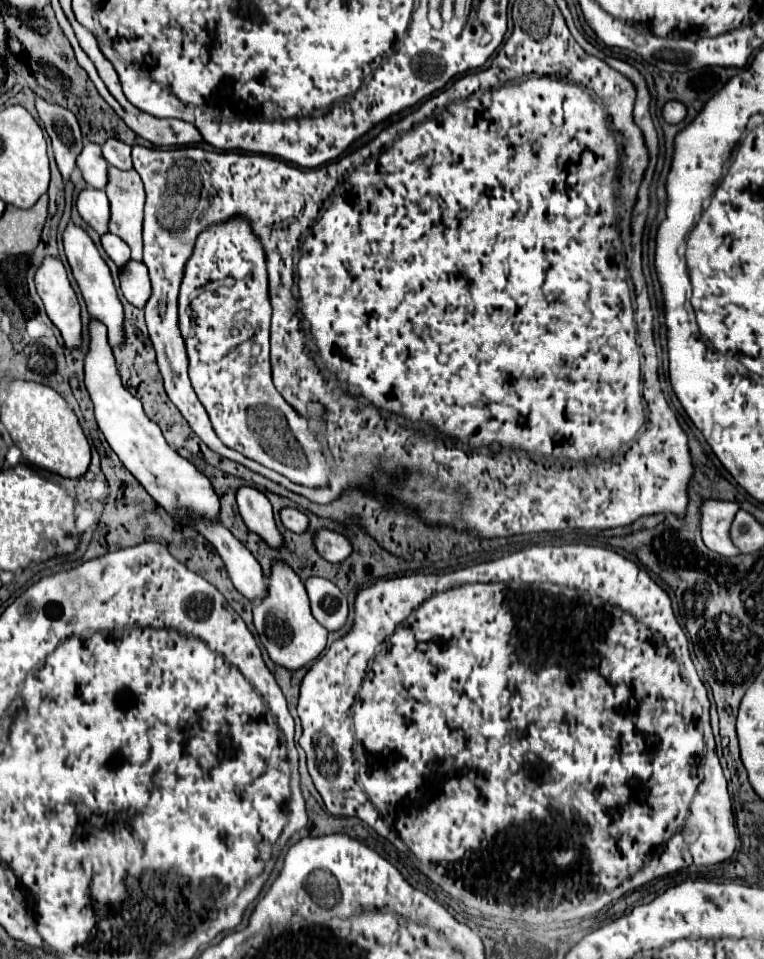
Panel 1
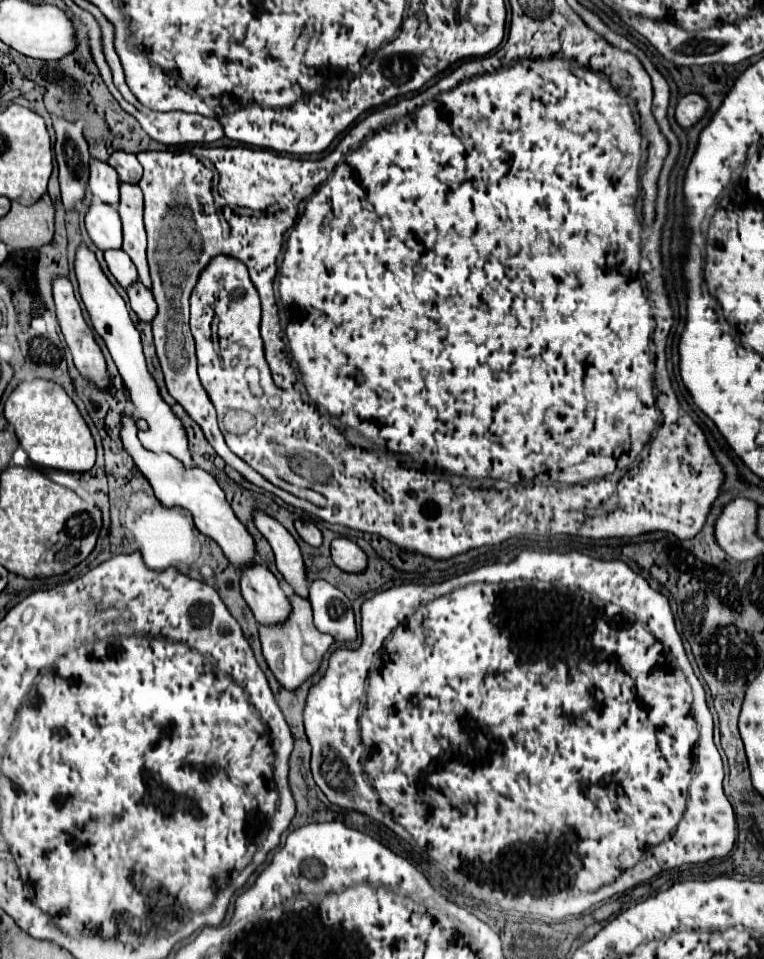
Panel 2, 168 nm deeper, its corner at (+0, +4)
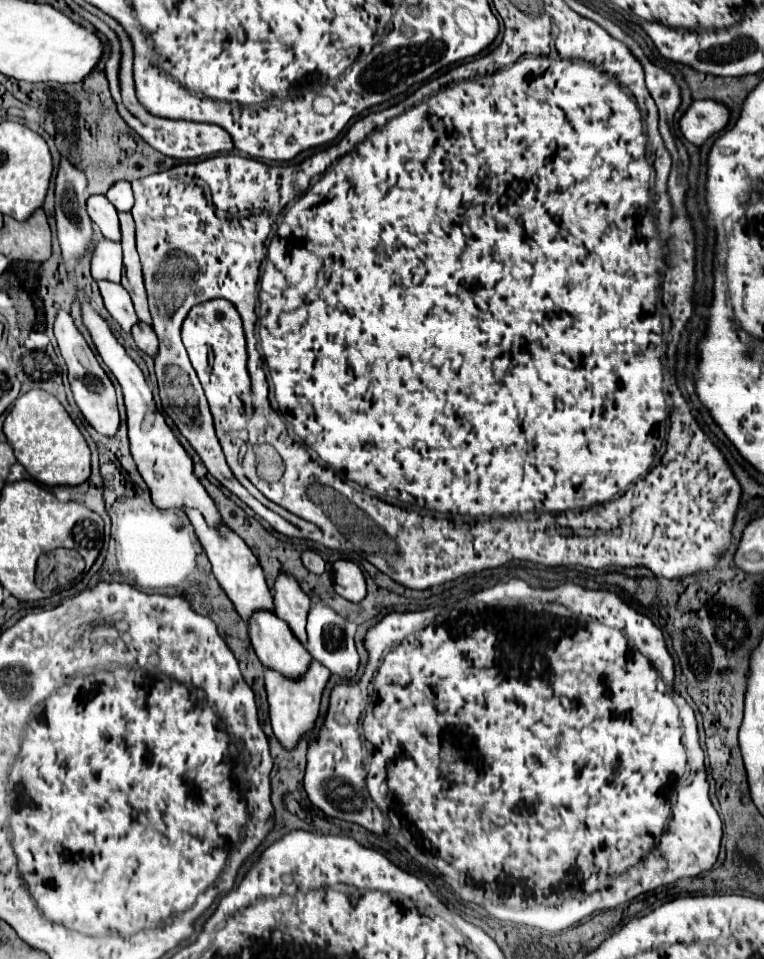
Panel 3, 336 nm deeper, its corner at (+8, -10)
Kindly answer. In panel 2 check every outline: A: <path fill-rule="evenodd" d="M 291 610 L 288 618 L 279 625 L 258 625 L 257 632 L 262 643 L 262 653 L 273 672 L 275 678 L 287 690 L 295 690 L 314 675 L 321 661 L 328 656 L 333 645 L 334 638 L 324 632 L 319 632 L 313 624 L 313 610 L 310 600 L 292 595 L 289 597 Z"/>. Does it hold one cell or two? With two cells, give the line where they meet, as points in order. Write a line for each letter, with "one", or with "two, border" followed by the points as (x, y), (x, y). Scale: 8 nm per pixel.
A: one

